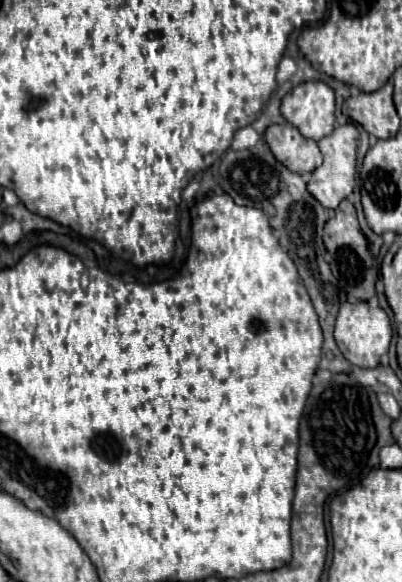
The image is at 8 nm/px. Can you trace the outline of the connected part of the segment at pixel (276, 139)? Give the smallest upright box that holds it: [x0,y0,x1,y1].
[265,123,321,173]

